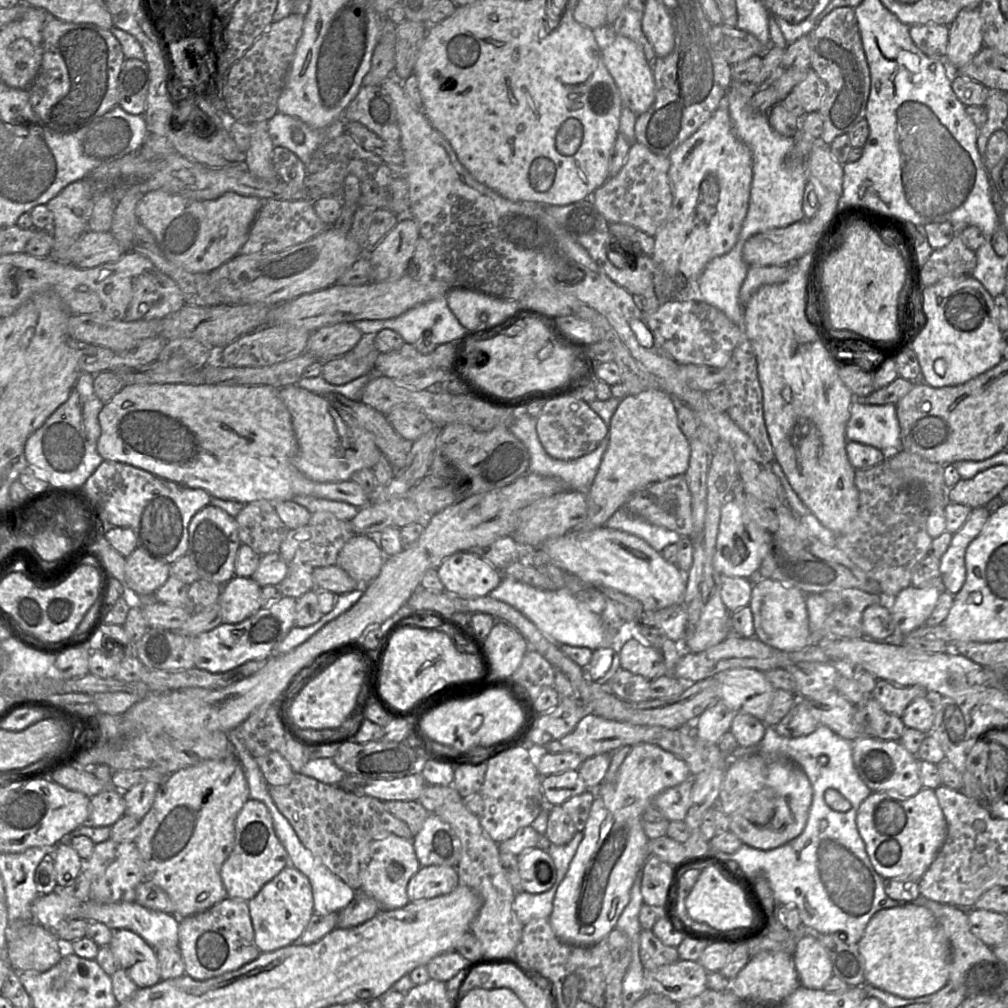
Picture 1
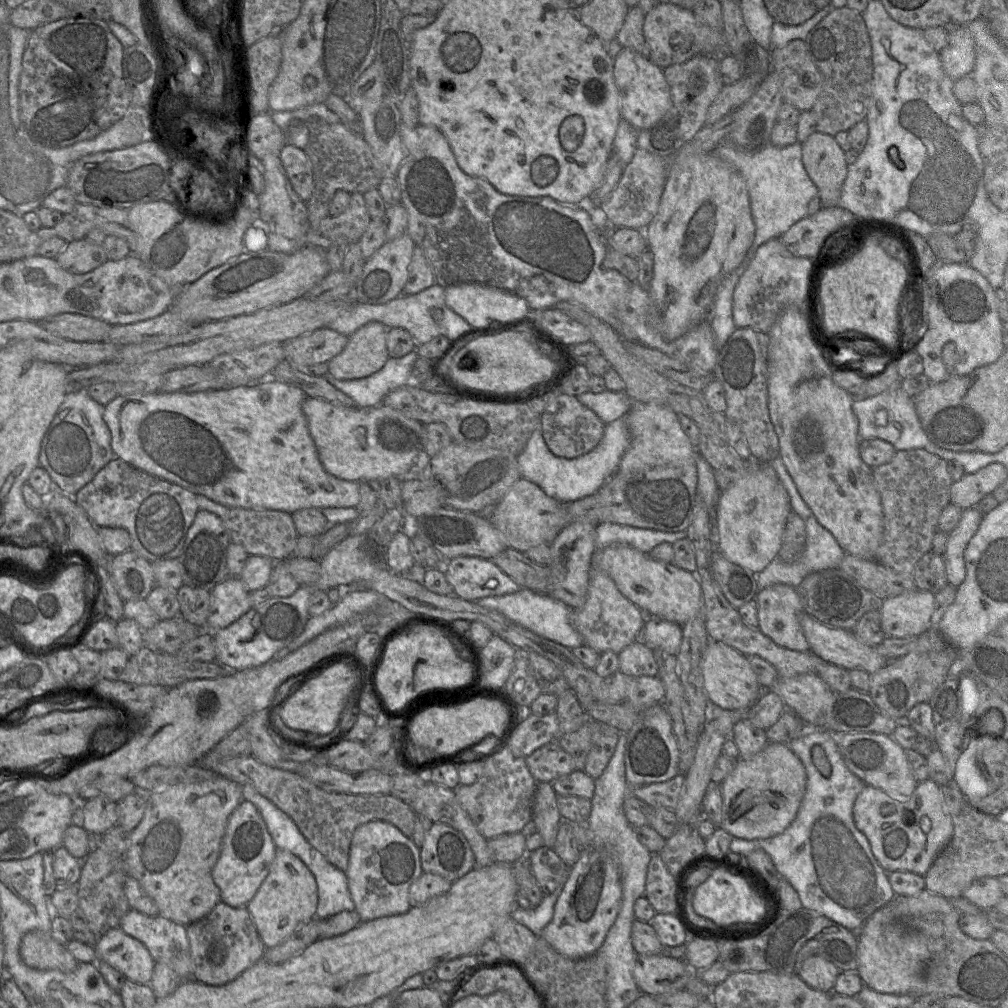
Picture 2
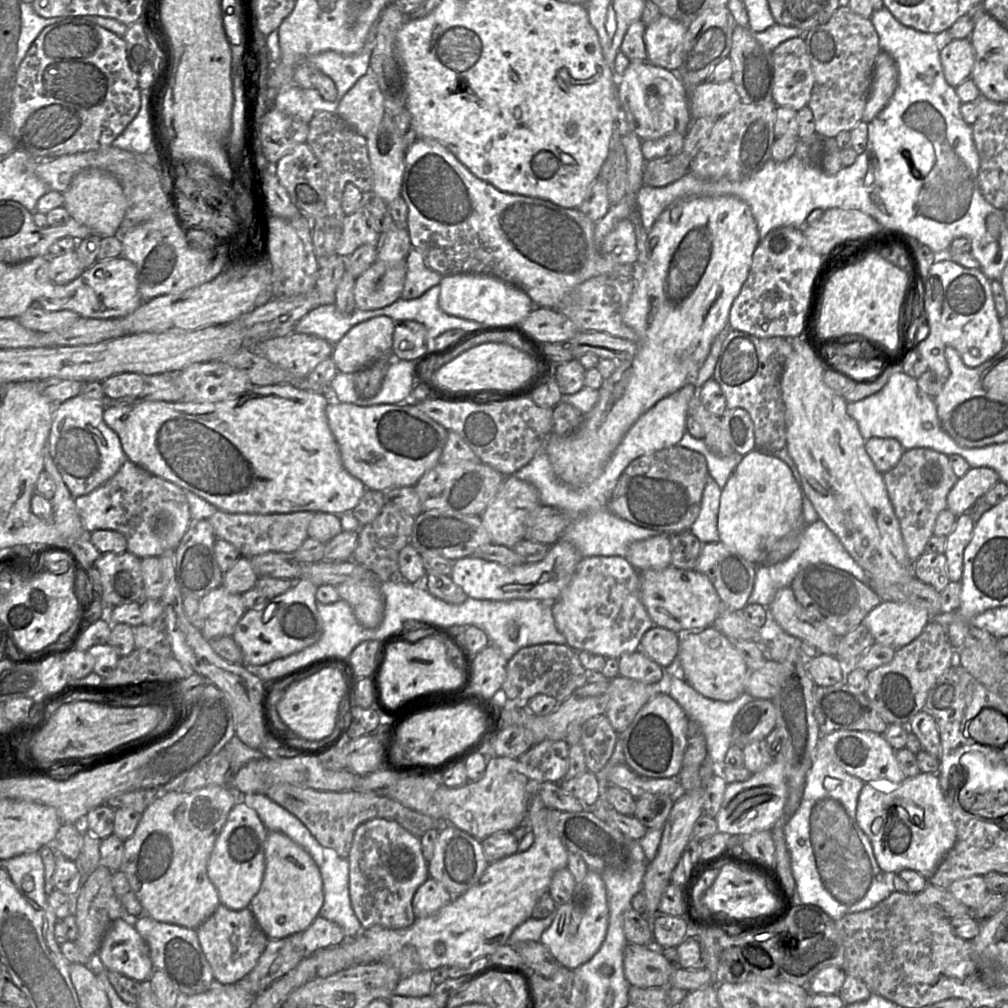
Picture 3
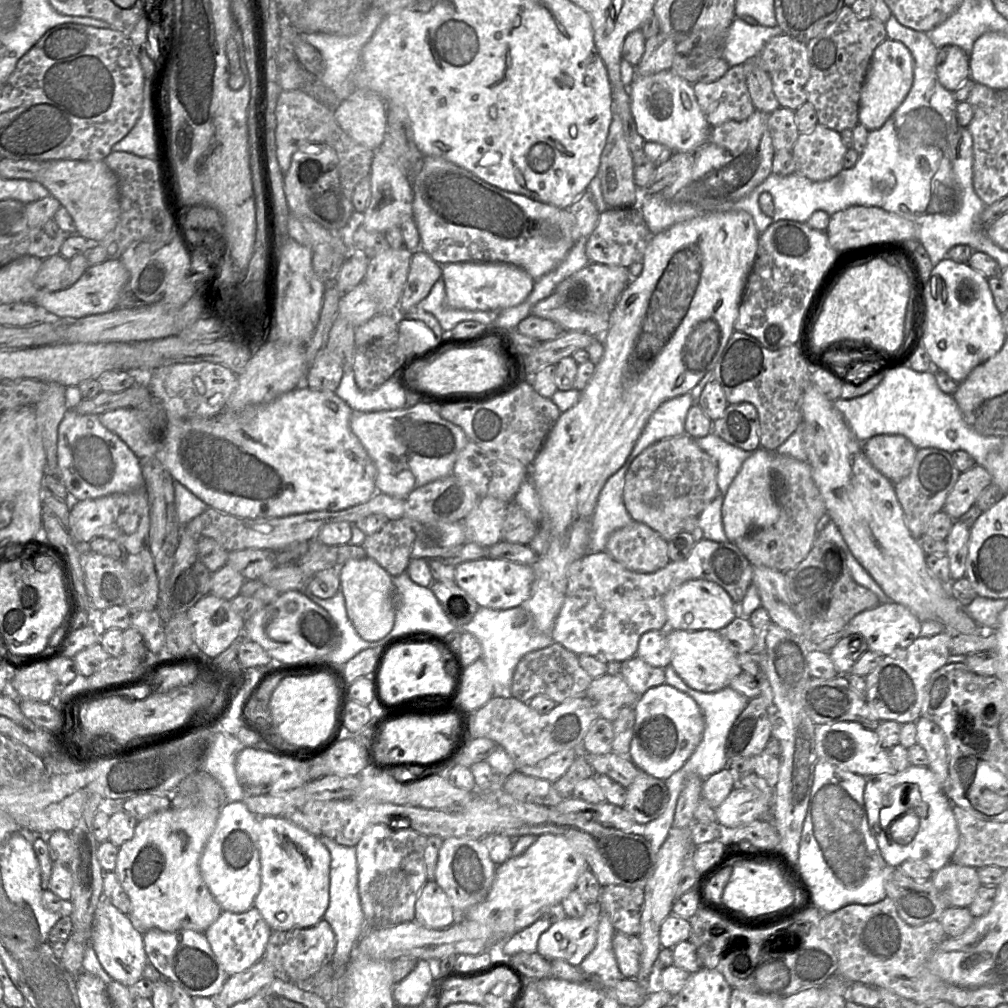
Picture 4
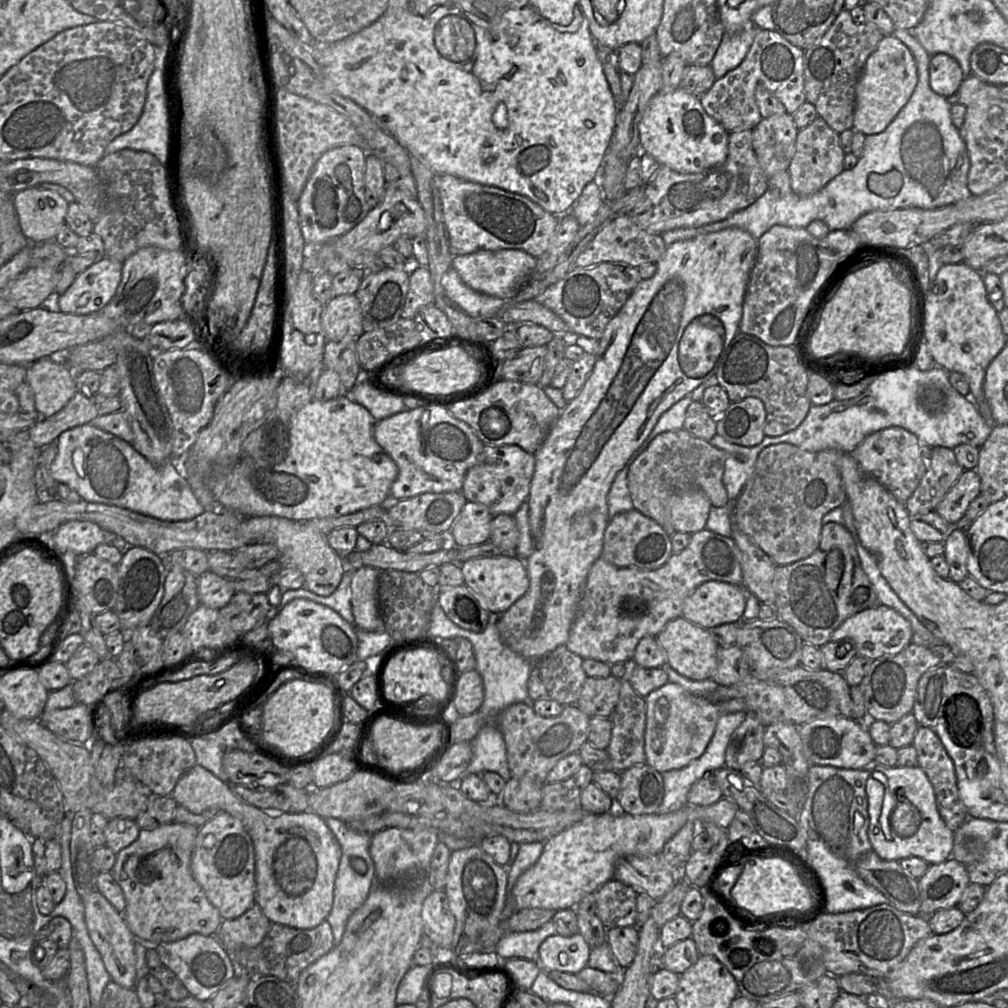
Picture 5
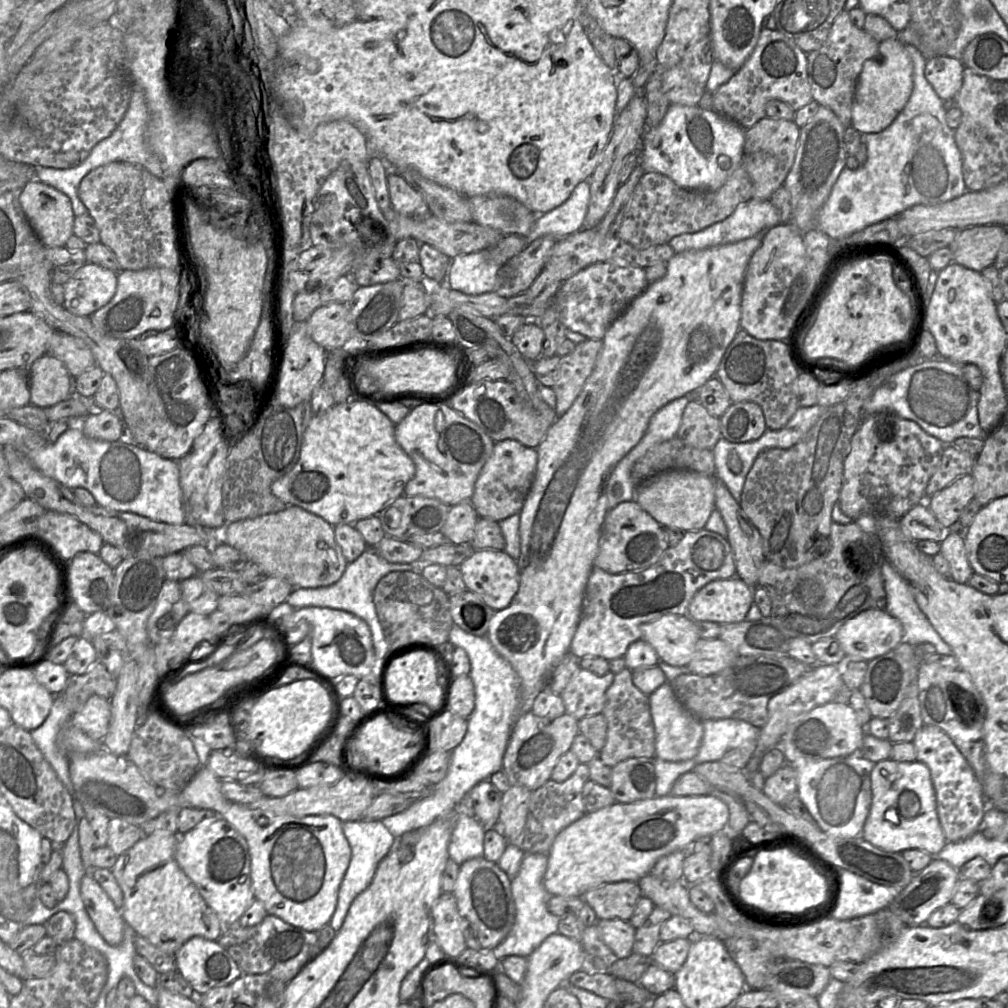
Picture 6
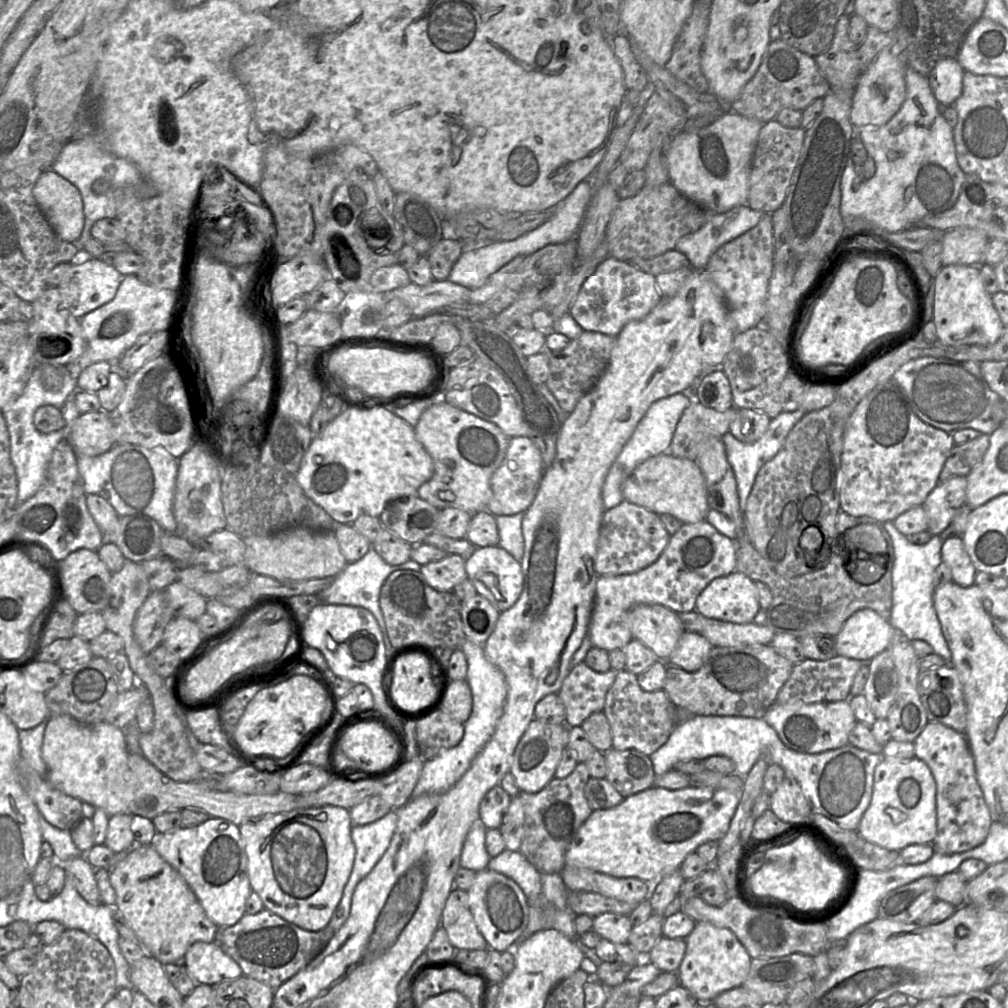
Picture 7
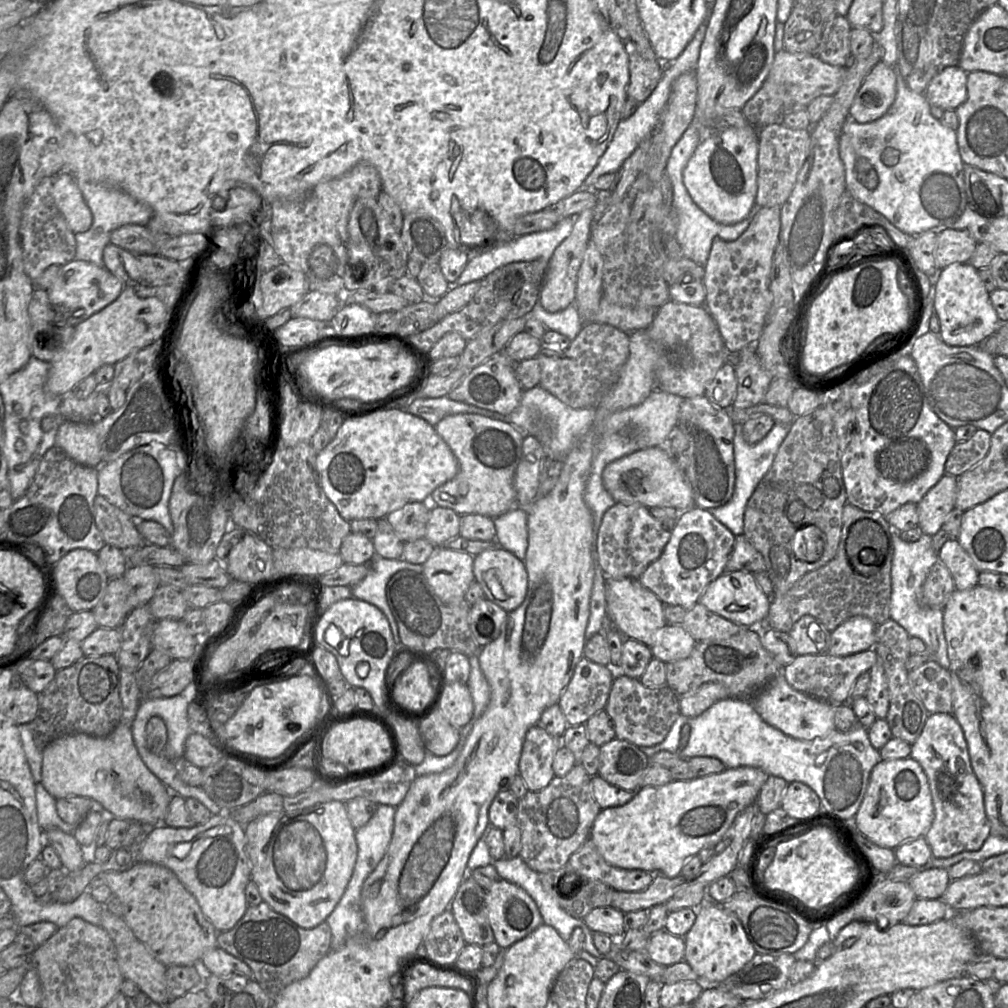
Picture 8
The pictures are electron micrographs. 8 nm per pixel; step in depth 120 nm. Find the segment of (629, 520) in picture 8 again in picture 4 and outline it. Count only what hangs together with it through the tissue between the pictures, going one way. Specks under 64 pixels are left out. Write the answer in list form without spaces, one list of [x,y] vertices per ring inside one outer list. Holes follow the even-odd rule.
[[[636,521],[612,532],[604,552],[635,572],[653,573],[670,562],[668,542],[649,526]]]

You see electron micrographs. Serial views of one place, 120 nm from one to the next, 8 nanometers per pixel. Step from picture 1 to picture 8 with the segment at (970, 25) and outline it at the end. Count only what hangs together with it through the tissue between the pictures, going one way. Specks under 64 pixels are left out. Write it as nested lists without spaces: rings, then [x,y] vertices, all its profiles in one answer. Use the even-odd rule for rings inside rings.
[[[951,66],[937,74],[926,88],[928,102],[944,111],[956,110],[967,99],[968,73],[960,66]]]

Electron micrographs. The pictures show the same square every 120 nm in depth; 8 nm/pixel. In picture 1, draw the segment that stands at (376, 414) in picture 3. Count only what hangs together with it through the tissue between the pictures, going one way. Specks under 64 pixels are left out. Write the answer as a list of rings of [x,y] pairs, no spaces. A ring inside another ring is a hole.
[[[298,385],[279,388],[279,397],[288,409],[298,443],[294,465],[309,479],[320,482],[343,482],[353,473],[377,463],[381,451],[372,435],[346,412],[338,412],[324,396]]]

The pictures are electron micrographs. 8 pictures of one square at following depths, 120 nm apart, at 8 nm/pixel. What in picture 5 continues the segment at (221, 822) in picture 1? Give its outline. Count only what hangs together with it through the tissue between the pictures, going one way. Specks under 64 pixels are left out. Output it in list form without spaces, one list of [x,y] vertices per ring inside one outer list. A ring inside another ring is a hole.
[[[175,822],[153,830],[140,829],[138,838],[117,853],[116,862],[110,872],[124,894],[126,908],[123,917],[135,938],[147,945],[177,941],[195,933],[215,936],[223,921],[190,869],[199,829],[190,824]]]

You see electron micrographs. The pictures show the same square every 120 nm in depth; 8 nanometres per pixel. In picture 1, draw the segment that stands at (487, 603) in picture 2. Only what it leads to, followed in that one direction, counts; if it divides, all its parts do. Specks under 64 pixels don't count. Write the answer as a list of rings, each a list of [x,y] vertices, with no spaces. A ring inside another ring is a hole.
[[[503,575],[503,579],[498,587],[488,595],[517,609],[540,632],[547,635],[558,645],[586,647],[592,651],[611,646],[611,639],[606,633],[602,617],[591,612],[586,605],[579,602],[575,595],[567,590],[540,590],[513,577]]]

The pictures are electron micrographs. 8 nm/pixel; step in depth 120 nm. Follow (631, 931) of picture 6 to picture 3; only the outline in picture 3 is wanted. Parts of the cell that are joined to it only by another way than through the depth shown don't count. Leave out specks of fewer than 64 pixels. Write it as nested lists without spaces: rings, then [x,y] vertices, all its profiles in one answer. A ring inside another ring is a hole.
[[[628,943],[624,951],[624,974],[631,986],[667,987],[676,967],[654,945]]]

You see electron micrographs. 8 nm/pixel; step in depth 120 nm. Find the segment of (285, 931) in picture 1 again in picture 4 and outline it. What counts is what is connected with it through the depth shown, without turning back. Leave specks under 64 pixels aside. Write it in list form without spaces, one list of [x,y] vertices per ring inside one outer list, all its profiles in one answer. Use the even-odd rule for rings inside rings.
[[[284,816],[258,817],[256,822],[260,859],[260,889],[254,899],[271,931],[314,926],[329,905],[331,857],[326,846],[314,835]]]

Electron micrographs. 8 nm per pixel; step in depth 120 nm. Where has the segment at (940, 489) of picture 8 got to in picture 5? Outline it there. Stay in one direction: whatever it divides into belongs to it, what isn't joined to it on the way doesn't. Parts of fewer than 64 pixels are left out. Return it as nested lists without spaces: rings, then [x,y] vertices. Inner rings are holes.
[[[965,470],[953,484],[935,511],[950,525],[955,525],[966,514],[969,504],[980,495],[981,481],[976,470]]]

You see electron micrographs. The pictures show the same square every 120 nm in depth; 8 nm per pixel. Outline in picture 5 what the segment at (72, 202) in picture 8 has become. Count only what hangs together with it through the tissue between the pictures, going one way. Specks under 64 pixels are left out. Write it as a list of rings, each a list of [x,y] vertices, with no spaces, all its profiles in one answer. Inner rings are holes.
[[[37,186],[12,195],[19,224],[30,244],[55,240],[65,224],[68,202],[56,192]]]

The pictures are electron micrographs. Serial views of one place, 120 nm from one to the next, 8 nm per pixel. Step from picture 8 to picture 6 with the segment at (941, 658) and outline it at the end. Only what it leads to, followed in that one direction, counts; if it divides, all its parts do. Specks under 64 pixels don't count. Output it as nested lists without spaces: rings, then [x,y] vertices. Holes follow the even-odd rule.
[[[883,558],[881,572],[886,591],[885,610],[898,619],[903,626],[903,642],[913,646],[929,642],[936,648],[936,653],[951,655],[951,647],[941,638],[934,629],[926,615],[919,608],[908,582],[897,572],[897,570]]]

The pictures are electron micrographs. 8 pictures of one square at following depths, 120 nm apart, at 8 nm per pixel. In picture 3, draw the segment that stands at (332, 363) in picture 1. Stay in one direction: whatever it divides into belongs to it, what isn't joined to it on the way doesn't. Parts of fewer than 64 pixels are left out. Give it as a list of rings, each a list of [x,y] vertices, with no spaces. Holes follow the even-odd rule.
[[[377,316],[353,326],[333,348],[332,359],[338,372],[355,374],[392,355],[396,322]]]

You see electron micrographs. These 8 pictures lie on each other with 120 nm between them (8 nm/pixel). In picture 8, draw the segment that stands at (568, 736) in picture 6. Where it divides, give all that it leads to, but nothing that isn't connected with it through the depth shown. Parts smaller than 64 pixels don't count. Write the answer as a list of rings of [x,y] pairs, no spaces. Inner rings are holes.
[[[540,724],[526,733],[519,759],[518,774],[528,791],[540,791],[553,779],[553,761],[561,740],[551,736]]]

